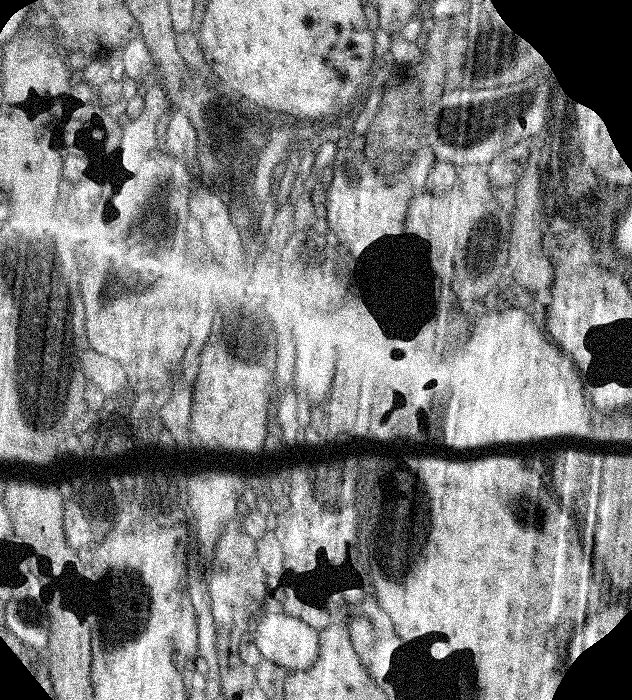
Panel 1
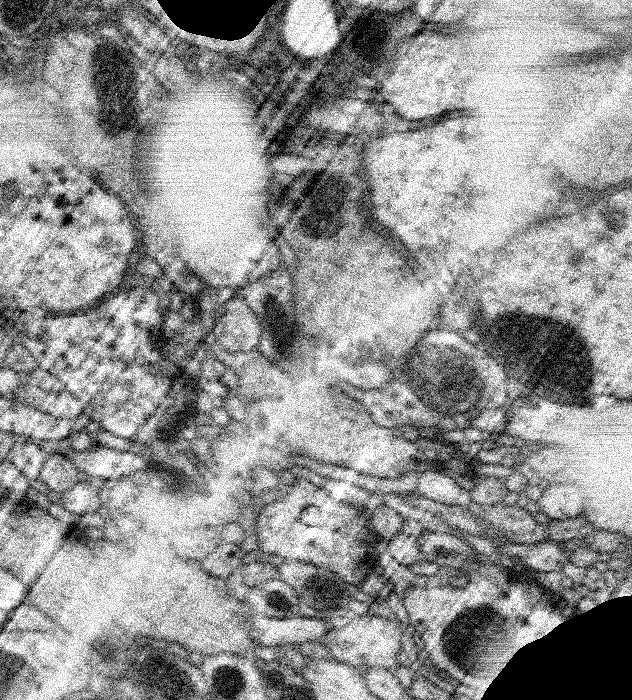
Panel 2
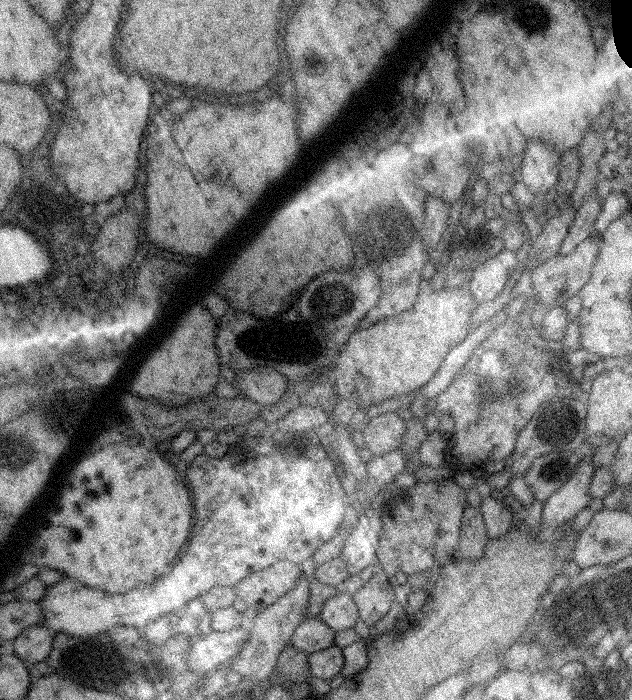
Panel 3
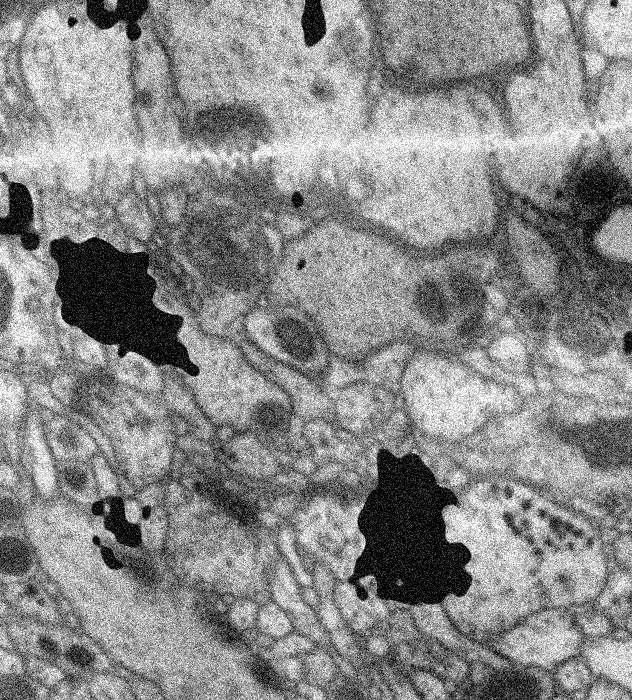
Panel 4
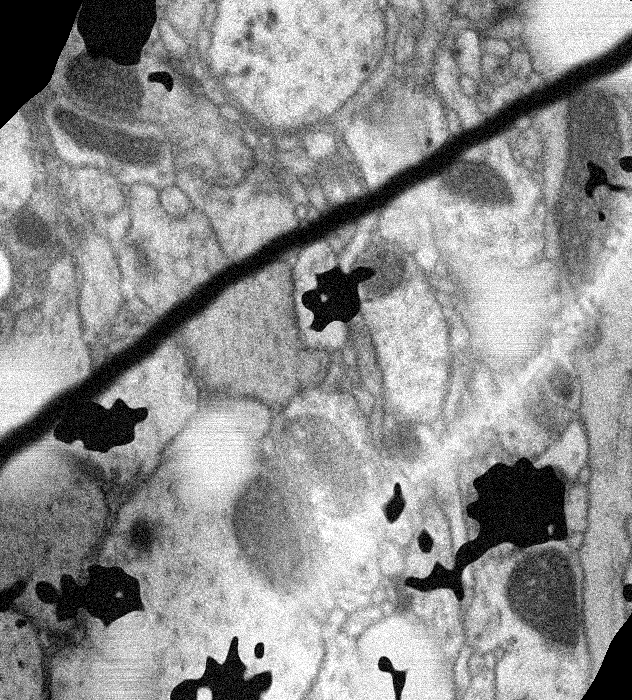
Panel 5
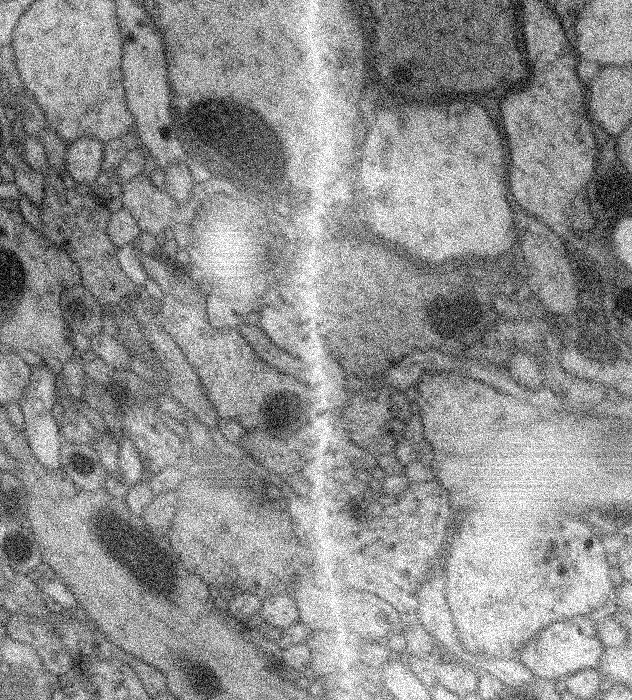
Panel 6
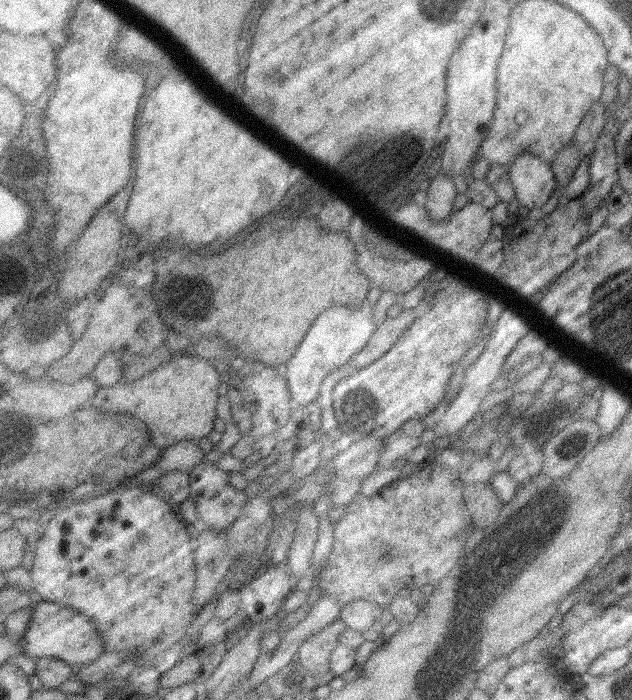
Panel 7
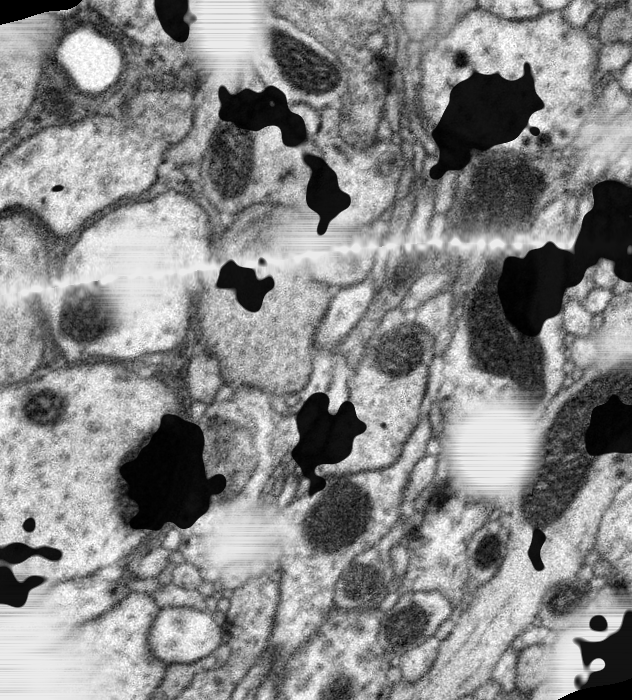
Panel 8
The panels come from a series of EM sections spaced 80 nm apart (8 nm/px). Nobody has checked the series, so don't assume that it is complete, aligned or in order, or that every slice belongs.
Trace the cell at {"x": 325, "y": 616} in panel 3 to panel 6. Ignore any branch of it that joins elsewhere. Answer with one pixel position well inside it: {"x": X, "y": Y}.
{"x": 281, "y": 612}

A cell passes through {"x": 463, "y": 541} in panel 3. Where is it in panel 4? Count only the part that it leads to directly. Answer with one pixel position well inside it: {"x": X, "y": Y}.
{"x": 151, "y": 532}

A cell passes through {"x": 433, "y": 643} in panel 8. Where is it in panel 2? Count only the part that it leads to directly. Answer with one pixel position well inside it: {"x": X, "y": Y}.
{"x": 370, "y": 640}

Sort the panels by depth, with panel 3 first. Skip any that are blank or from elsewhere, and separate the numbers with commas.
3, 2, 4, 6, 7, 5, 1, 8

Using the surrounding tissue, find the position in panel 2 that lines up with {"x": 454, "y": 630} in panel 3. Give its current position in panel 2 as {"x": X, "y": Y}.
{"x": 79, "y": 579}

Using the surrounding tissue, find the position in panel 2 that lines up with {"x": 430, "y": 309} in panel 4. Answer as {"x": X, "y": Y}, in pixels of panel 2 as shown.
{"x": 306, "y": 227}

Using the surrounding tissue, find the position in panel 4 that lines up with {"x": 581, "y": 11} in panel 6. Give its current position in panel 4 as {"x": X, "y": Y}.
{"x": 591, "y": 1}

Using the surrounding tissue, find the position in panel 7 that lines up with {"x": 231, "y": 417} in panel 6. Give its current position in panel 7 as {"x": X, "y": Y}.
{"x": 411, "y": 412}

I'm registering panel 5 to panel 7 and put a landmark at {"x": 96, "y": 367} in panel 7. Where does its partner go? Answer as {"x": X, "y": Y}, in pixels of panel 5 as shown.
{"x": 159, "y": 208}

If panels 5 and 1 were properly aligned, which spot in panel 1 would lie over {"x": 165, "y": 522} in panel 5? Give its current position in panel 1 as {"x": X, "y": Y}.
{"x": 502, "y": 505}

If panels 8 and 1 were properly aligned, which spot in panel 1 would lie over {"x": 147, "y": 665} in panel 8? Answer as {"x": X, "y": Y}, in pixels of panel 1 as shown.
{"x": 307, "y": 692}

